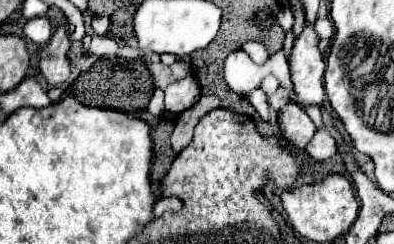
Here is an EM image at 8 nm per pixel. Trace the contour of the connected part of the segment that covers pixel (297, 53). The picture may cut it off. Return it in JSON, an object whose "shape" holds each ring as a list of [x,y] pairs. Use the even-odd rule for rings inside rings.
{"shape":[[[305,21],[301,35],[293,45],[289,65],[291,65],[291,79],[297,91],[297,103],[321,105],[325,99],[323,87],[325,61],[319,51],[319,35],[315,33],[313,23]]]}

